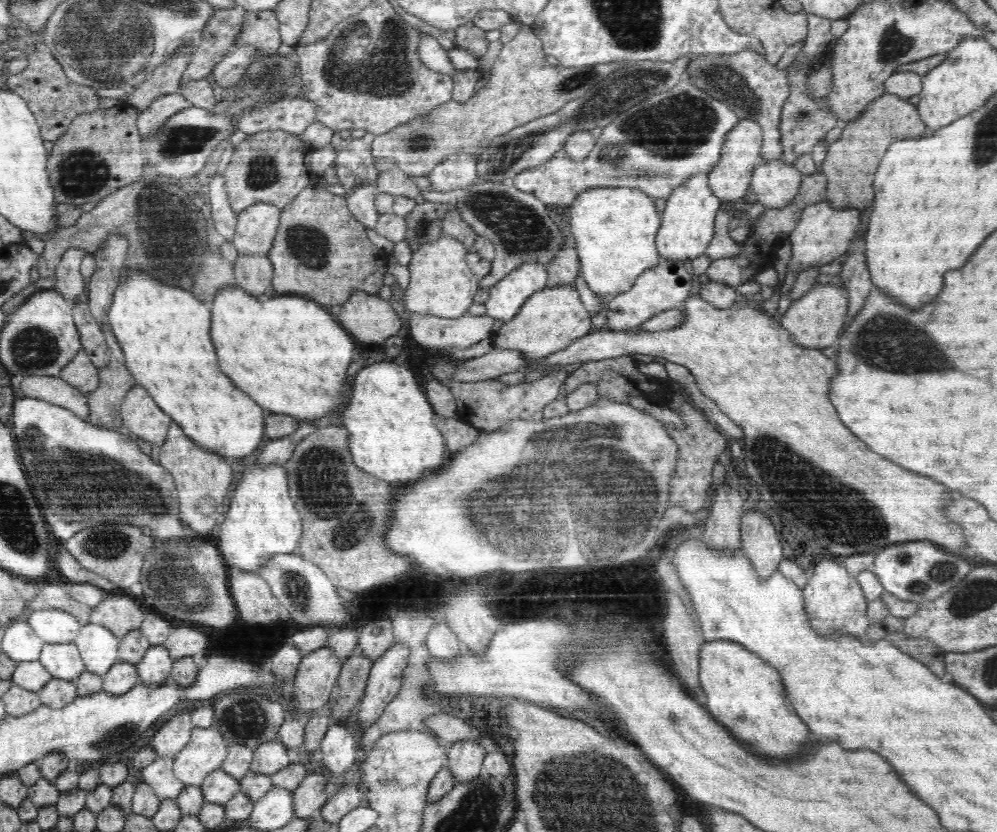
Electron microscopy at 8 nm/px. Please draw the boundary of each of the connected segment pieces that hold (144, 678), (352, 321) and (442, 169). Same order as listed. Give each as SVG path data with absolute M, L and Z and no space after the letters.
M150 646L146 655L135 664L140 684L147 686L162 686L170 680L173 659L168 650L162 646Z
M355 290L346 302L326 309L336 322L362 342L384 342L388 336L396 335L402 326L402 319L390 302L378 294Z
M468 154L449 155L441 164L438 164L428 176L433 191L440 193L450 193L459 189L468 189L470 184L477 178L477 161Z

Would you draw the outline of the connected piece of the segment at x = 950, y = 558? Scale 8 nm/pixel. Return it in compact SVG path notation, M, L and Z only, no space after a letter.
M904 542L878 550L872 571L880 579L884 589L896 598L923 603L936 600L959 585L972 569L964 558L946 554L930 542Z

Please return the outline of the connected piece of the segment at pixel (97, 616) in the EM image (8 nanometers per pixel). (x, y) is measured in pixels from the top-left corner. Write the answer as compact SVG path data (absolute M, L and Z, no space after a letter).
M110 592L91 610L89 623L108 628L116 637L122 638L132 630L141 628L147 610L142 610L130 596Z

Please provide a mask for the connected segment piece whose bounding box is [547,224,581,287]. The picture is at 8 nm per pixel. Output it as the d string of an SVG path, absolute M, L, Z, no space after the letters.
M568 227L561 228L562 234L565 236L565 243L558 251L554 262L550 262L547 266L548 287L556 285L568 285L574 287L574 280L580 271L580 260L577 253L577 247L574 246L573 235Z

